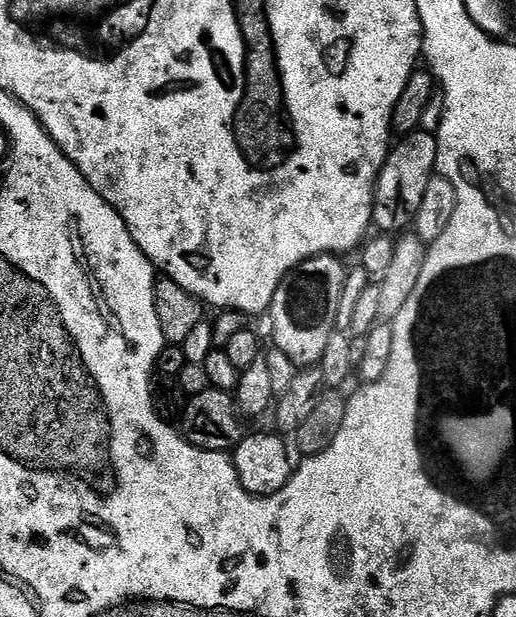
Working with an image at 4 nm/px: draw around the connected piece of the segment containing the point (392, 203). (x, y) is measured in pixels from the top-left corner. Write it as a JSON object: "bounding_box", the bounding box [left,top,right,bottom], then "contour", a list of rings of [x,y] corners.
{"bounding_box":[372,129,437,234],"contour":[[[416,129],[403,135],[397,145],[391,147],[383,169],[376,180],[375,202],[372,204],[372,221],[375,227],[384,234],[398,234],[409,229],[415,221],[418,207],[422,206],[423,195],[426,194],[427,183],[436,174],[437,164],[437,140],[435,133],[424,129]]]}

